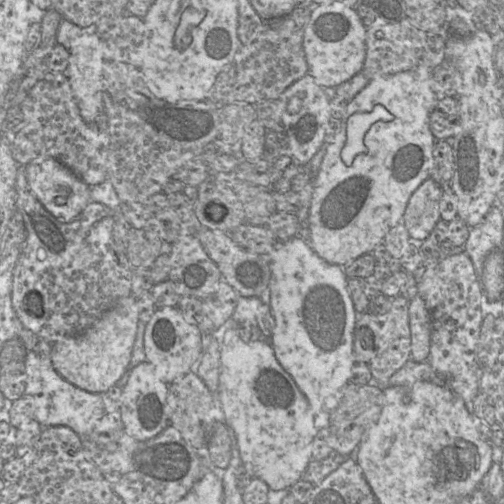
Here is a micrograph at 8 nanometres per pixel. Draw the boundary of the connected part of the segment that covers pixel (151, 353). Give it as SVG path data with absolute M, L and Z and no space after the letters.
M178 306L156 309L144 332L144 352L146 360L153 365L162 381L172 383L189 372L193 363L201 357L201 349L201 331L192 317L187 317Z

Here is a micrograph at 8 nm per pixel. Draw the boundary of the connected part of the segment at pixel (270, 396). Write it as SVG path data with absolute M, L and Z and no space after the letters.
M299 236L288 241L279 241L270 255L271 278L269 282L269 305L275 319L275 328L270 341L243 341L238 332L232 328L225 332L221 345L220 374L218 396L225 416L225 423L232 428L237 438L242 464L253 477L263 480L271 490L287 490L301 480L307 466L312 461L312 445L319 431L314 425L317 413L327 411L331 413L338 403L340 392L349 383L352 368L356 363L354 354L354 329L358 318L351 299L347 281L348 277L341 266L330 264L321 259L311 247Z

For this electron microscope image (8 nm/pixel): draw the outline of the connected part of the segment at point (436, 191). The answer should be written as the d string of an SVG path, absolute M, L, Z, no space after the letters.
M431 178L426 179L411 195L402 223L410 239L422 243L428 239L440 219L442 188Z

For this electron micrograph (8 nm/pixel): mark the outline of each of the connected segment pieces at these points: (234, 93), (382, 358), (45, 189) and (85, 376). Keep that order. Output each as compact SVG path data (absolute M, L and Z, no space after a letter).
M291 16L264 21L258 37L249 44L242 44L234 56L236 81L227 94L227 104L277 100L292 83L306 75L308 64L303 48L303 30Z
M403 296L391 298L391 307L385 316L377 316L381 324L380 344L369 368L373 376L372 384L386 385L390 377L410 360L411 335L408 314L409 300Z
M47 158L29 163L26 165L26 178L29 191L60 222L69 223L80 218L91 202L91 187L56 159Z
M132 295L116 301L109 309L84 331L60 338L52 343L51 361L54 369L65 380L91 393L103 393L116 385L128 368L139 323L137 298Z

